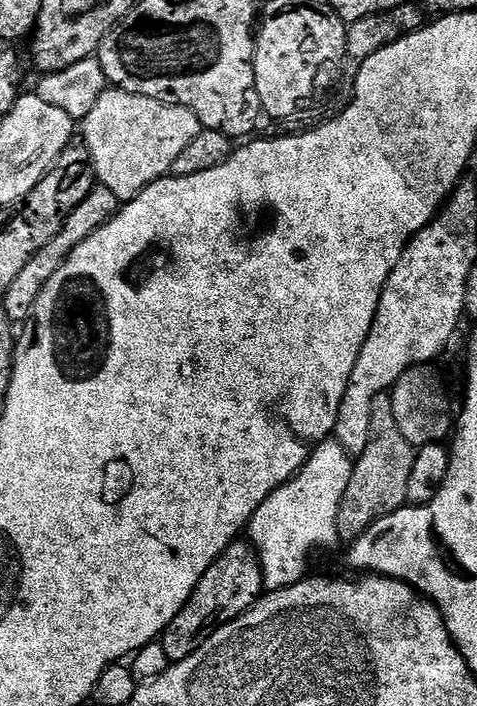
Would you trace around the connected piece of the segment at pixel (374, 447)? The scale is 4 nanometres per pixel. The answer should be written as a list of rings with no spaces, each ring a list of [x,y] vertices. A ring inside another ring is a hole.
[[[391,395],[376,396],[370,410],[370,442],[366,442],[366,450],[355,457],[350,486],[346,486],[346,494],[342,494],[342,506],[338,506],[336,521],[341,541],[357,540],[366,534],[366,530],[370,530],[370,526],[374,526],[374,522],[394,514],[408,504],[406,489],[415,457],[416,449],[410,442],[406,442],[406,438],[402,438],[402,430],[398,430]]]

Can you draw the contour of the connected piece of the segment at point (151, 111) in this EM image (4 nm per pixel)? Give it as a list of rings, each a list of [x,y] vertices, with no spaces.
[[[113,87],[104,91],[98,102],[94,102],[94,110],[90,110],[90,114],[84,117],[82,127],[82,142],[90,150],[97,181],[104,184],[106,190],[111,190],[122,202],[133,200],[146,186],[163,181],[177,161],[178,154],[197,138],[202,129],[200,119],[188,108],[177,104],[164,104],[161,100]]]

